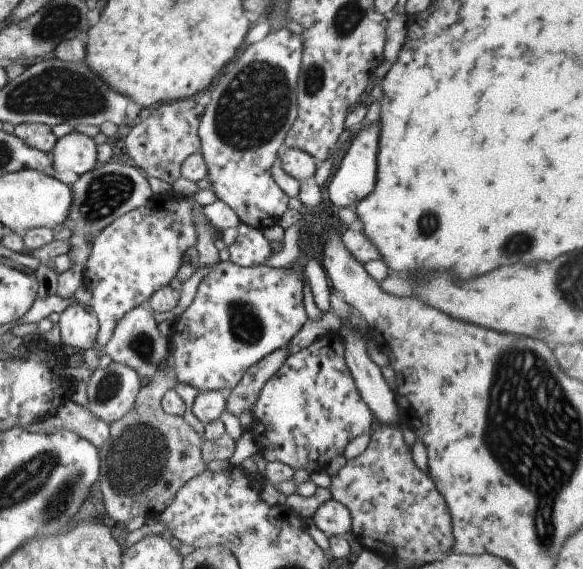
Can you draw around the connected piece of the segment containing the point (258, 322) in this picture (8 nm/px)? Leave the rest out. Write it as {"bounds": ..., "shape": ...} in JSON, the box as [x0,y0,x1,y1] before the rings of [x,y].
{"bounds":[168,261,308,392],"shape":[[[220,261],[212,269],[212,271],[205,276],[198,285],[196,295],[191,305],[171,324],[171,332],[168,335],[170,346],[170,362],[175,370],[176,378],[179,382],[190,384],[199,392],[206,391],[220,391],[222,388],[232,390],[239,382],[244,372],[248,370],[253,364],[259,363],[265,356],[279,348],[286,347],[289,342],[296,336],[297,332],[303,327],[303,324],[308,321],[308,316],[304,309],[304,281],[298,272],[290,268],[274,268],[262,265],[254,266],[240,266],[232,261]]]}

